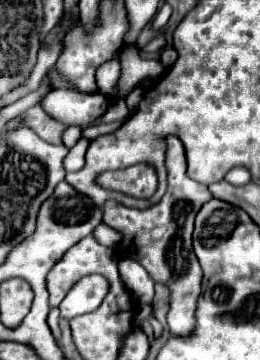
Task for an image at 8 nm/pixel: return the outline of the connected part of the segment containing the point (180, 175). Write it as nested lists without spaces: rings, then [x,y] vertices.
[[[168,137],[168,151],[166,151],[166,167],[168,167],[168,191],[166,195],[152,207],[148,209],[130,209],[118,201],[106,201],[104,209],[104,223],[110,225],[112,229],[120,231],[124,237],[120,241],[120,245],[116,247],[116,255],[118,257],[132,257],[136,261],[140,261],[140,265],[152,275],[154,281],[164,283],[172,295],[170,295],[170,311],[168,311],[168,327],[170,333],[176,337],[188,337],[190,333],[194,333],[194,325],[196,325],[196,301],[200,295],[200,281],[202,281],[202,269],[200,263],[192,251],[192,229],[194,229],[194,217],[200,211],[202,203],[206,203],[208,199],[212,199],[210,191],[206,185],[196,183],[194,179],[190,179],[186,175],[186,155],[184,155],[184,145],[178,137]]]

